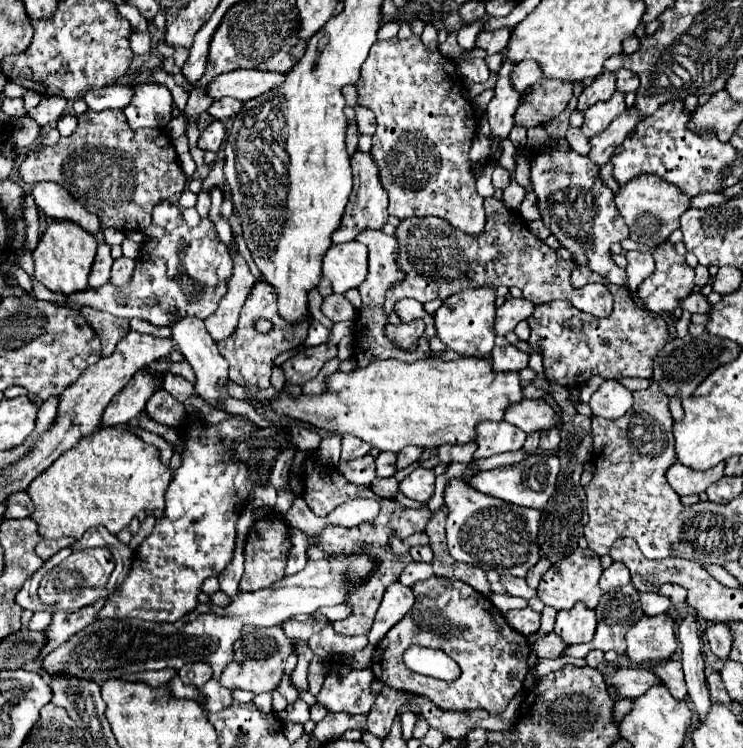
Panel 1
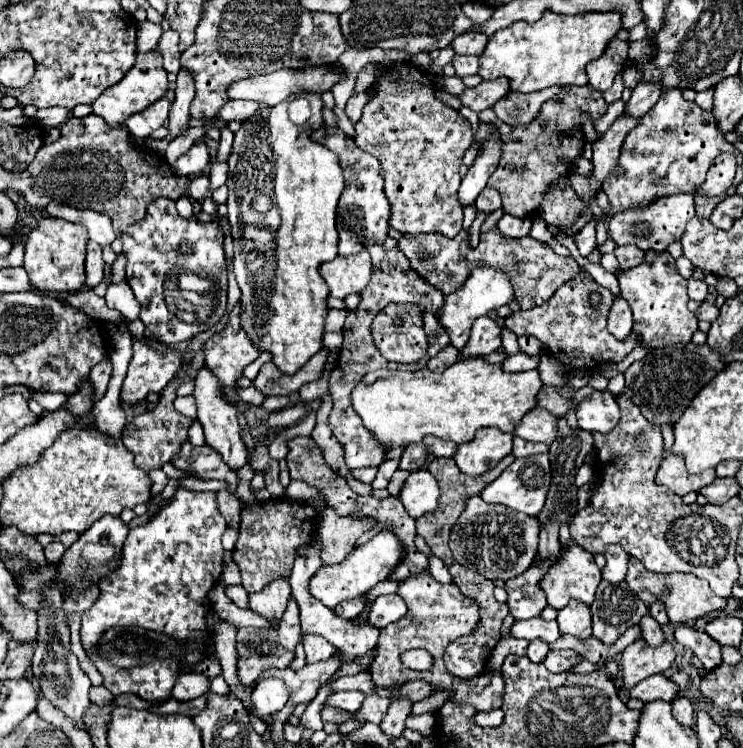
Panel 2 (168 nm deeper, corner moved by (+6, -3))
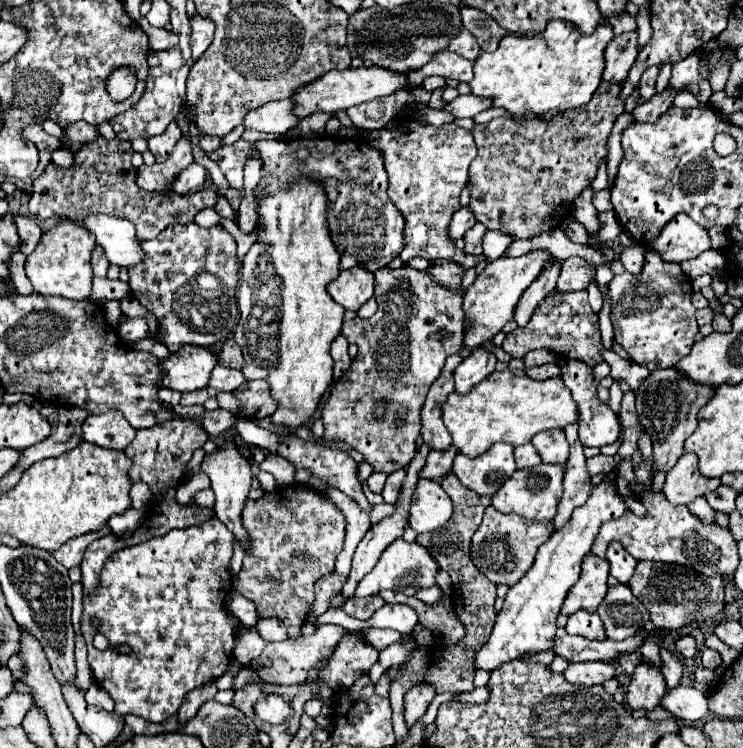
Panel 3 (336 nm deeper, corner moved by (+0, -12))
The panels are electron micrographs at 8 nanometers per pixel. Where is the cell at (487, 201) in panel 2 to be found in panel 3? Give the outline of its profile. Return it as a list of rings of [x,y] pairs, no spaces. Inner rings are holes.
[[[476,222],[476,224],[466,232],[466,236],[464,236],[464,242],[466,242],[464,252],[466,252],[466,254],[482,254],[482,234],[484,234],[484,232],[486,232],[486,226],[480,224],[480,222]]]

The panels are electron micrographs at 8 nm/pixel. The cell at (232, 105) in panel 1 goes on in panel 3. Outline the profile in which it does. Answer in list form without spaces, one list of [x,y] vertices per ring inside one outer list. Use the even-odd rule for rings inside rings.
[[[292,100],[270,102],[258,110],[248,112],[244,126],[250,130],[260,130],[260,132],[286,134],[288,130],[292,130],[300,122],[300,118],[292,110],[294,110]]]

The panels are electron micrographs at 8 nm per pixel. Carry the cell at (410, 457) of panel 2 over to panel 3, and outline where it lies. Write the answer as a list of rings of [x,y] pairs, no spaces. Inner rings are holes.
[[[446,448],[446,452],[430,452],[428,454],[428,460],[426,460],[426,466],[422,468],[422,478],[434,478],[434,480],[440,480],[444,478],[446,474],[450,474],[452,470],[452,462],[454,462],[454,456],[458,454],[458,448]]]

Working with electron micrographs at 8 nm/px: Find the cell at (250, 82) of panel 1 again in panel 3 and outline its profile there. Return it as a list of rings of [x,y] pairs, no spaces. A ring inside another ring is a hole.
[[[360,66],[360,68],[346,68],[342,72],[326,72],[326,76],[318,78],[314,84],[308,84],[306,88],[300,88],[292,100],[296,102],[296,108],[294,112],[304,118],[304,116],[310,116],[314,112],[338,112],[338,110],[346,110],[350,106],[358,106],[362,102],[368,102],[368,100],[374,100],[374,98],[384,98],[384,96],[390,96],[398,90],[404,90],[408,88],[408,74],[410,72],[392,72],[392,70],[386,70],[386,68],[380,68],[380,66]]]

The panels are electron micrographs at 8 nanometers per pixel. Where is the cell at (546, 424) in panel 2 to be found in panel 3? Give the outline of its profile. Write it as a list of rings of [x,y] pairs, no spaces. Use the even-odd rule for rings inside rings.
[[[564,430],[540,432],[532,438],[532,444],[546,464],[564,464],[568,460],[568,442]]]

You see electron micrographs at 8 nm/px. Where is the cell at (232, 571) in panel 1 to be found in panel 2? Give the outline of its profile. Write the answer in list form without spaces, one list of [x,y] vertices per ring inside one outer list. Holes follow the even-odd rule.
[[[230,585],[230,587],[226,587],[226,595],[228,595],[228,599],[232,599],[238,607],[242,607],[242,609],[248,607],[248,593],[244,591],[244,587]]]

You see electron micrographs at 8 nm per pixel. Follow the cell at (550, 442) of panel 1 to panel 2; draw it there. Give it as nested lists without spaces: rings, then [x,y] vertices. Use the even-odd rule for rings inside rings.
[[[514,437],[514,451],[512,453],[516,457],[530,457],[530,455],[536,455],[536,453],[548,453],[548,445],[530,443],[530,441],[524,441],[520,437]]]

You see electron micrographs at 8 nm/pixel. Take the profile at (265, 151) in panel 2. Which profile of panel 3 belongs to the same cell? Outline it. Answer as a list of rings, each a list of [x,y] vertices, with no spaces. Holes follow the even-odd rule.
[[[298,180],[294,184],[290,184],[290,188],[286,188],[286,192],[276,192],[274,196],[268,196],[262,200],[262,204],[258,206],[258,214],[260,220],[258,224],[262,224],[262,230],[258,232],[258,242],[250,248],[250,252],[244,256],[244,264],[242,264],[242,280],[238,286],[238,306],[240,306],[240,320],[234,328],[234,340],[236,344],[242,348],[244,354],[244,366],[242,366],[242,374],[246,380],[266,380],[270,384],[270,394],[274,396],[278,408],[276,412],[270,416],[270,432],[276,436],[290,436],[294,434],[300,426],[306,426],[308,420],[312,418],[312,414],[318,408],[320,398],[324,396],[324,392],[328,390],[328,386],[332,384],[332,356],[330,356],[330,344],[336,340],[336,336],[340,334],[342,328],[342,320],[344,320],[344,308],[340,304],[336,304],[332,300],[332,296],[326,292],[326,286],[340,274],[338,262],[340,262],[340,254],[334,248],[332,240],[330,240],[330,232],[328,232],[328,222],[326,222],[326,192],[322,190],[322,186],[318,186],[312,180]]]

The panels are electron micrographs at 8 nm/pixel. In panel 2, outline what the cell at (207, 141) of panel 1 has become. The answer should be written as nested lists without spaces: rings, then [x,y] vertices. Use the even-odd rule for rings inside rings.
[[[196,143],[186,155],[180,155],[176,165],[172,167],[176,175],[200,175],[204,167],[210,163],[210,151],[206,143]]]

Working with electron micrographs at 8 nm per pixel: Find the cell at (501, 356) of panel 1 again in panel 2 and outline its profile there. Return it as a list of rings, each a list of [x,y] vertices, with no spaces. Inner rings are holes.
[[[516,353],[516,355],[508,355],[502,361],[502,369],[504,371],[528,371],[528,369],[536,369],[538,367],[540,357],[536,355],[524,355],[524,353]]]

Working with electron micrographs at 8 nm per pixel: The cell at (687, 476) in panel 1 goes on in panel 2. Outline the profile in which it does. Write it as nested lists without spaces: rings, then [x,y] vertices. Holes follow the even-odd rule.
[[[680,455],[664,457],[664,461],[660,463],[660,469],[656,473],[656,483],[668,487],[670,491],[674,491],[680,497],[684,497],[690,491],[700,491],[702,487],[706,487],[714,479],[716,479],[714,469],[708,469],[700,475],[690,475],[686,471],[686,465]]]

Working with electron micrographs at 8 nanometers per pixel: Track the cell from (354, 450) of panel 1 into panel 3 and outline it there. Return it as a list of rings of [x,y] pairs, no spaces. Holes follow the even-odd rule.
[[[404,266],[400,270],[380,268],[374,272],[376,286],[374,298],[378,300],[378,312],[370,318],[346,320],[342,334],[348,342],[358,346],[358,356],[354,358],[350,370],[334,384],[330,398],[322,408],[324,438],[326,440],[344,440],[354,450],[364,454],[366,462],[372,464],[376,472],[392,474],[400,468],[406,468],[416,454],[416,440],[420,436],[420,410],[426,398],[430,384],[438,378],[444,368],[444,362],[450,354],[456,354],[462,346],[462,294],[450,288],[442,288],[436,280],[430,280],[428,272],[416,270],[416,276],[410,278],[410,270]],[[386,400],[388,416],[374,420],[374,404]]]

